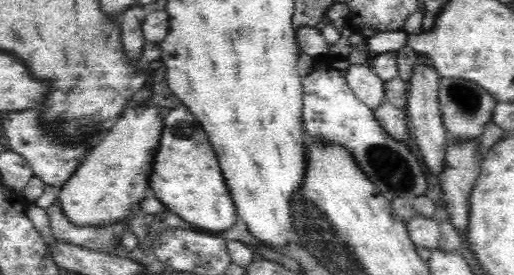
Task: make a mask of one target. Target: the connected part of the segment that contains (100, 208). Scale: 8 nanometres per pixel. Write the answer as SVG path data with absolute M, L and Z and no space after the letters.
M139 103L111 127L111 133L103 137L58 189L60 211L72 227L115 223L129 217L139 207L145 200L147 175L151 175L151 165L154 165L165 124L159 119L157 107Z

